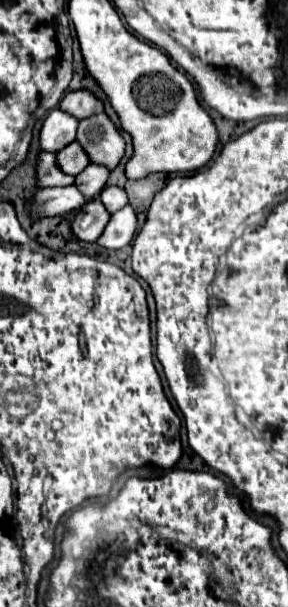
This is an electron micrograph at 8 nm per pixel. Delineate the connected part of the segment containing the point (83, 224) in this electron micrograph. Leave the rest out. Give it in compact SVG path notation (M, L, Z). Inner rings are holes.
M92 199L74 217L72 231L78 239L94 243L94 241L98 241L104 227L108 225L108 219L110 219L110 213L106 211L106 207L100 205L100 199Z

